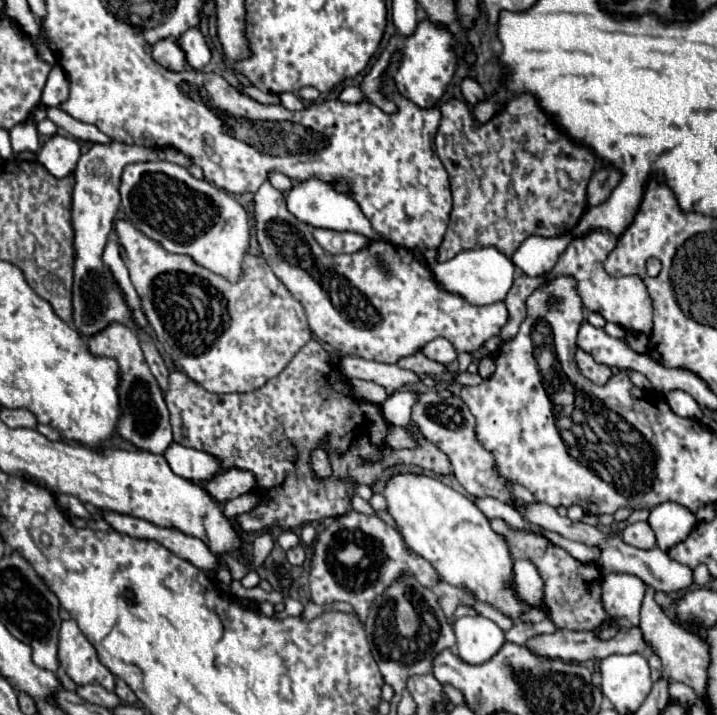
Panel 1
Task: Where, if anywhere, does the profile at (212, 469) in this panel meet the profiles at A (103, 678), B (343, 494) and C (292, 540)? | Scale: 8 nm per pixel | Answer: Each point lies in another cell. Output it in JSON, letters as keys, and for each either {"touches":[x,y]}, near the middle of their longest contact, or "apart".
{"A":"apart","B":{"touches":[200,451]},"C":"apart"}

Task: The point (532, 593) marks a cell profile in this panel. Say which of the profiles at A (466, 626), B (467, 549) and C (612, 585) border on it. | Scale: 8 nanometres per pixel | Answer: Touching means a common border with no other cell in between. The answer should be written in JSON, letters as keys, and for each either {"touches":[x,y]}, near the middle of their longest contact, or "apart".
{"A":"apart","B":{"touches":[514,587]},"C":"apart"}

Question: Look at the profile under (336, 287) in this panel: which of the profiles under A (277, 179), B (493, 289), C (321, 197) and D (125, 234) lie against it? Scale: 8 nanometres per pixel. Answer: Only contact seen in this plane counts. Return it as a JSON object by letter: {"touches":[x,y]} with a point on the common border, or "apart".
{"A":{"touches":[274,186]},"B":{"touches":[458,294]},"C":{"touches":[296,217]},"D":{"touches":[288,291]}}

